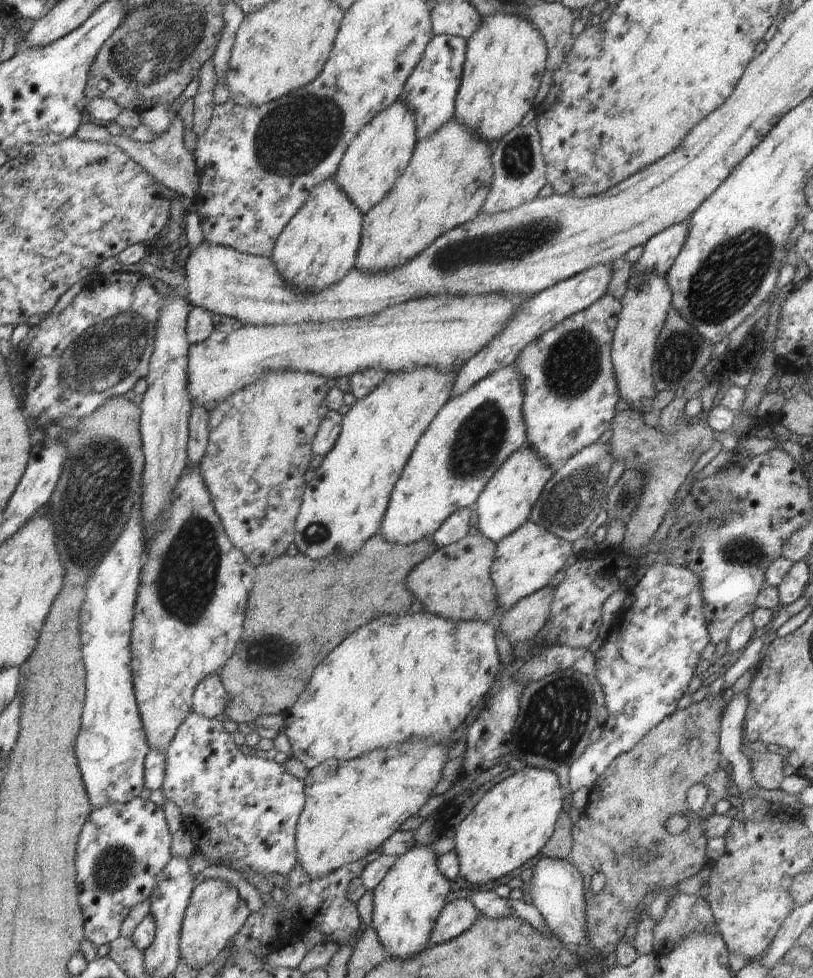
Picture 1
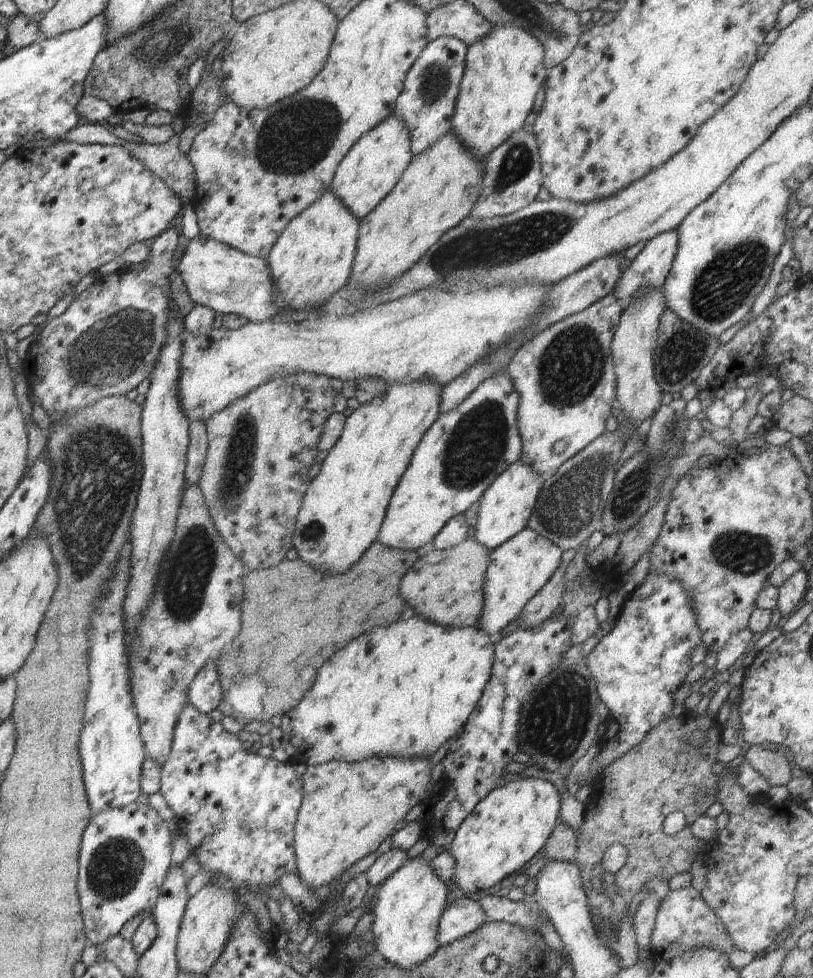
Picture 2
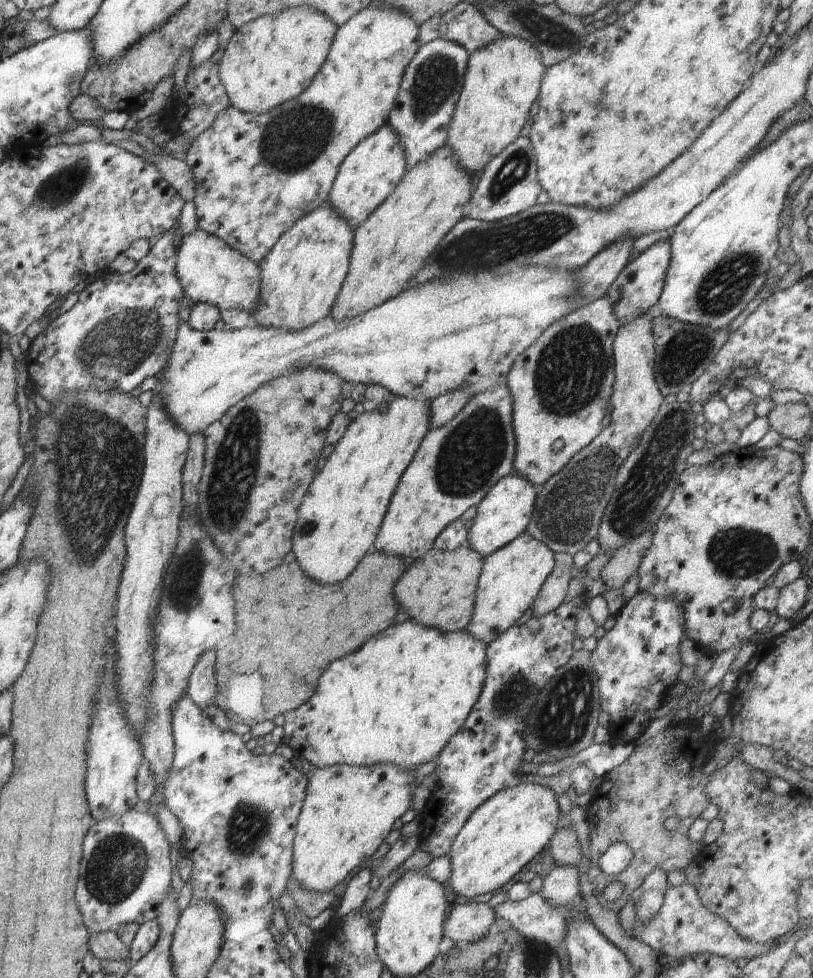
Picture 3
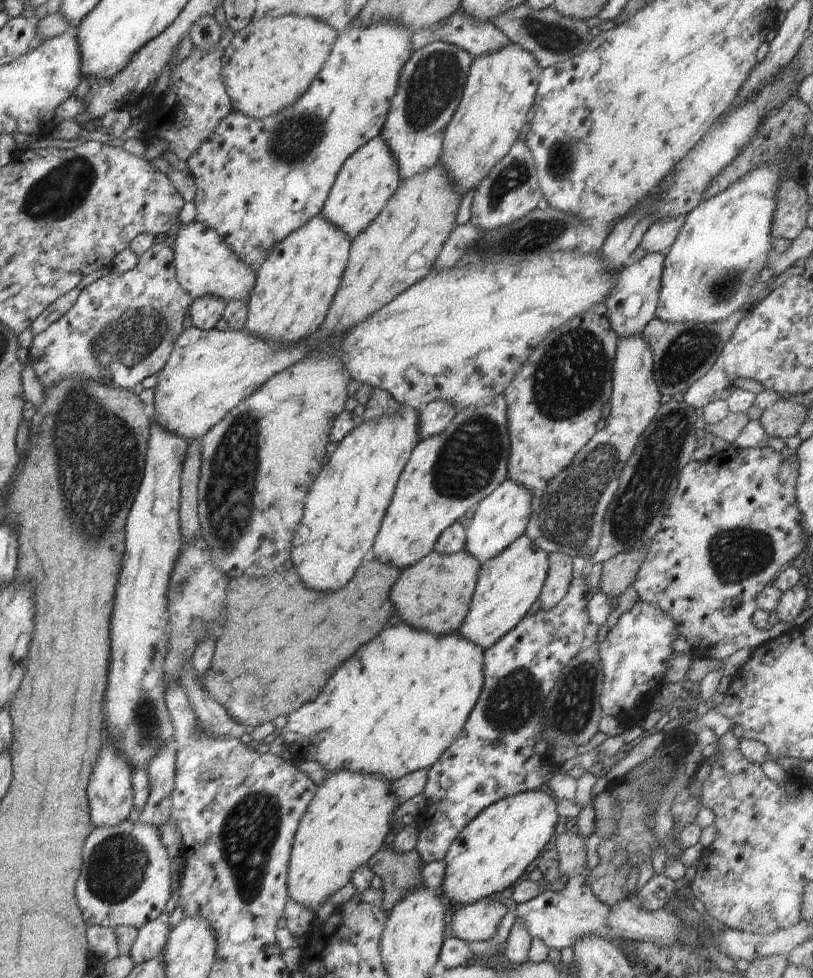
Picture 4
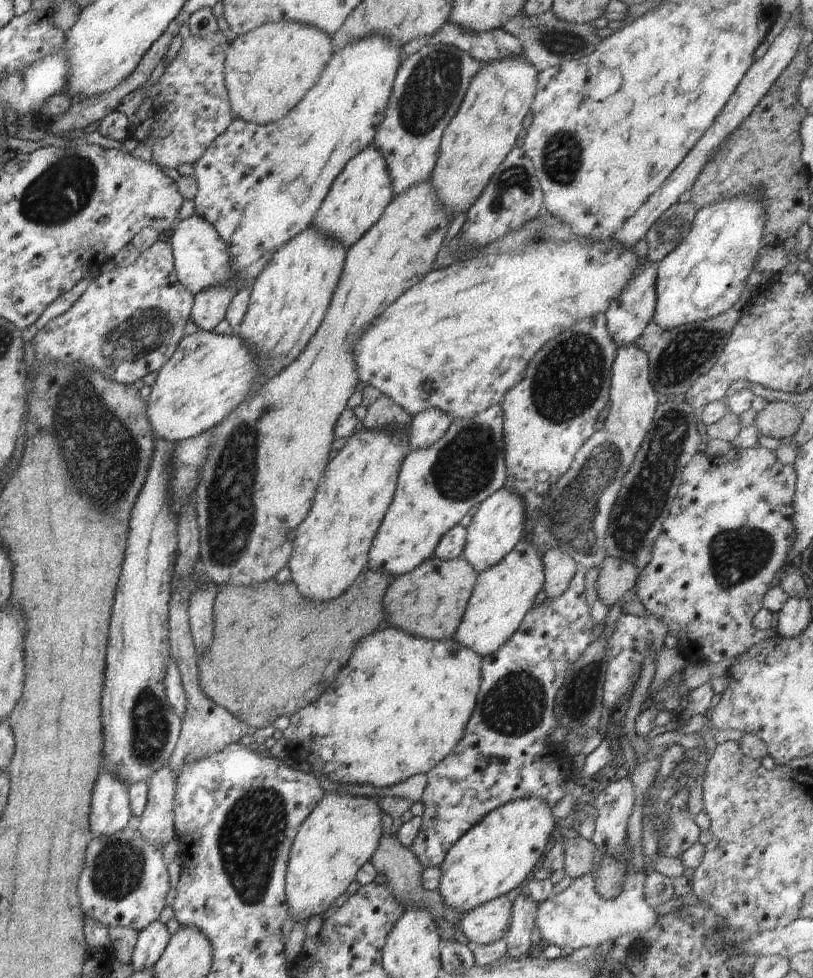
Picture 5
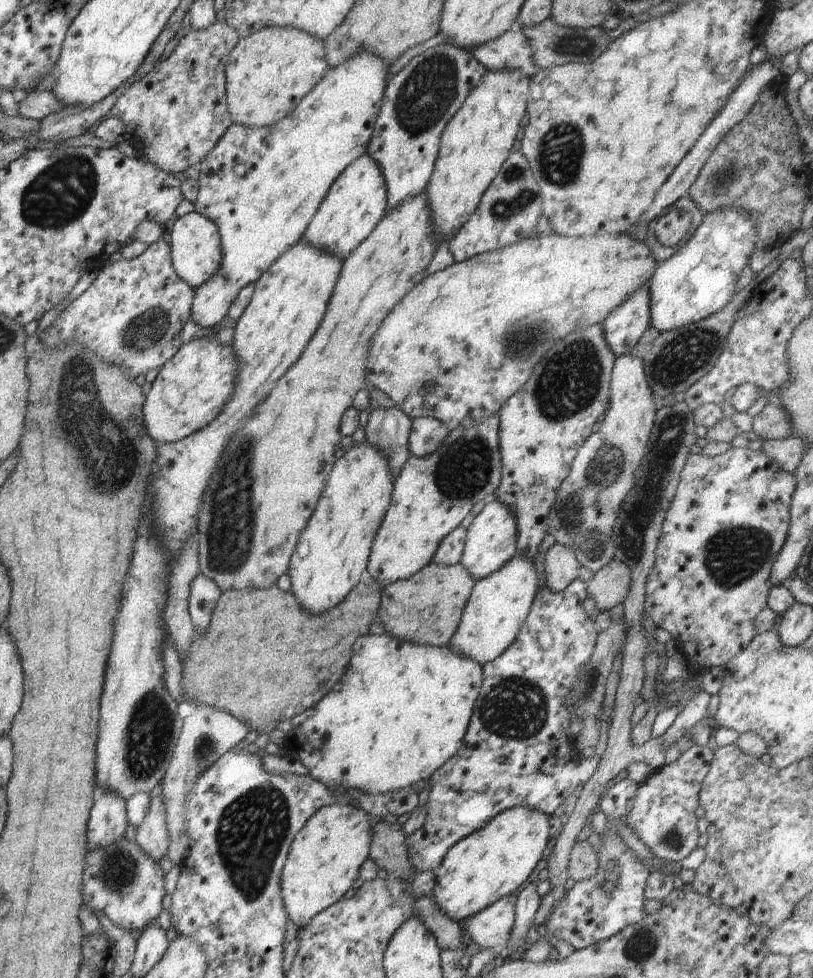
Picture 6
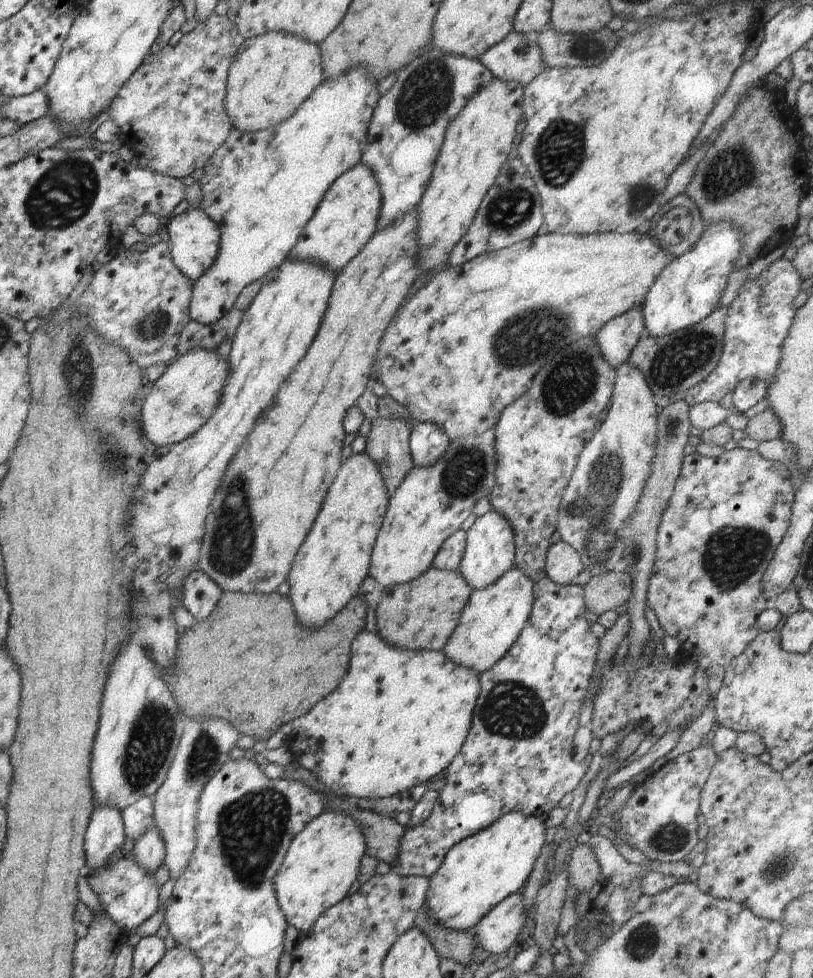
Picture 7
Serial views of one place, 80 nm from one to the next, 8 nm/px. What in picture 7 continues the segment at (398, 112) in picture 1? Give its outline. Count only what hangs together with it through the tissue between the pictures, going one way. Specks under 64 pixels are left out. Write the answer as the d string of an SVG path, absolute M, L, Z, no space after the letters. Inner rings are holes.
M362 162L358 163L330 185L288 258L305 259L323 265L335 275L338 274L348 262L360 254L362 247L377 231L381 204L380 187L371 169Z

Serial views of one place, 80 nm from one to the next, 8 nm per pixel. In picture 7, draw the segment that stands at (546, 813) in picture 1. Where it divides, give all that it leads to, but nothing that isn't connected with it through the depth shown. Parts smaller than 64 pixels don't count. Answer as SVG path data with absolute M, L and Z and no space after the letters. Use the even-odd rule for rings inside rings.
M514 810L500 816L494 824L476 834L461 840L448 849L440 868L428 881L425 907L429 917L439 925L452 931L472 931L480 919L483 919L499 902L508 898L526 884L532 874L536 860L544 852L546 827L544 819L536 816L524 816Z

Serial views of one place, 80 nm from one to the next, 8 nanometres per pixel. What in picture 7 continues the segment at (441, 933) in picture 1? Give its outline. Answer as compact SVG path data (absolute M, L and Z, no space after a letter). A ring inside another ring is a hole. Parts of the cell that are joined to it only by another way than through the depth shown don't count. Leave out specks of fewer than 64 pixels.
M514 893L480 919L472 931L477 944L490 950L495 958L507 952L508 948L525 934L526 918L522 895Z

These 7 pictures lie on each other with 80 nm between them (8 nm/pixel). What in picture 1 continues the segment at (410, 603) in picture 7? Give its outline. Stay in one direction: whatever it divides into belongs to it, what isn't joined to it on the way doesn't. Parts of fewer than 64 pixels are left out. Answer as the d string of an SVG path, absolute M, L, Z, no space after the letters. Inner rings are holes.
M481 535L462 538L438 550L418 564L404 581L406 588L420 600L423 609L448 620L480 620L489 622L500 613L496 588L490 568L496 558L497 543Z

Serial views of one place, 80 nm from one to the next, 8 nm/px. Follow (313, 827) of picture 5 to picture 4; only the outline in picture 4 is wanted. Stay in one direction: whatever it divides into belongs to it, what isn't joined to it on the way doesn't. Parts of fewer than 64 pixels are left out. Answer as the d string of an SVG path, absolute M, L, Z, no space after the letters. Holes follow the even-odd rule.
M342 769L327 773L323 784L316 785L315 795L307 812L300 819L292 845L287 872L287 893L290 900L312 910L315 915L332 894L351 881L354 871L365 865L374 853L391 839L393 823L390 821L390 815L400 806L396 794L390 790L391 784L392 782L376 775L368 775L367 772L356 773Z

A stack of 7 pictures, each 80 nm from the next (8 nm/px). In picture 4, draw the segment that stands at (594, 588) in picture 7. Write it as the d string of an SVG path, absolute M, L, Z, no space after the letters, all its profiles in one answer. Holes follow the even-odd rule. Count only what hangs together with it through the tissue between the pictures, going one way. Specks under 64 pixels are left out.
M647 547L628 550L609 559L602 570L600 592L608 598L619 596L636 581L636 574L647 555Z

